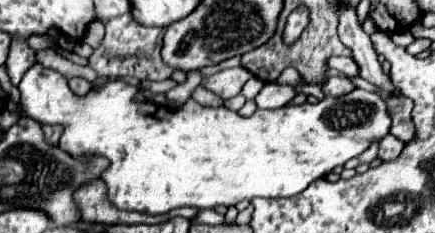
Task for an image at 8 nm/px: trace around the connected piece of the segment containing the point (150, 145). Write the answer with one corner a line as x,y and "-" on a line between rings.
32,64
26,74
22,76
22,82
18,84
18,90
20,90
20,104
22,104
22,110
28,118
40,122
40,124
58,124
58,126
64,126
64,132
62,132
62,140
60,140
60,148
64,152
68,152
70,156
86,162
90,156
104,156
110,166
100,174
100,178
106,182
106,194
108,194
108,200
112,202
112,206
116,206
118,210
134,210
134,212
144,212
144,214
166,214
174,208
182,208
182,206
192,206
192,208
216,208
220,204
224,206
234,206
238,204
240,200
252,200
254,196
264,196
264,198
286,198
286,196
296,196
300,194
302,190
306,190
306,186
326,174
330,174
336,166
344,166
346,160
354,158
354,156
360,156
374,138
380,138
380,136
386,136
388,130
390,130
390,116
386,112
386,104
384,100
380,98
380,94
376,92
368,92
368,90
362,90
362,88
354,88
348,96
342,96
342,98
324,98
320,100
318,104
302,104
302,106
284,106
284,108
278,108
278,110
256,110
250,118
244,118
240,116
238,112
232,112
224,106
220,108
208,108
208,106
202,106
198,104
196,100
188,100
186,104
182,104
178,110
170,110
168,106
158,106
154,102
136,102
136,94
138,90
134,86
128,86
124,82
118,82
118,80
112,80
100,88
92,88
86,96
76,96
70,86
68,86
68,80
64,76
60,76
60,72
56,70
50,70
50,68
44,68
42,64

